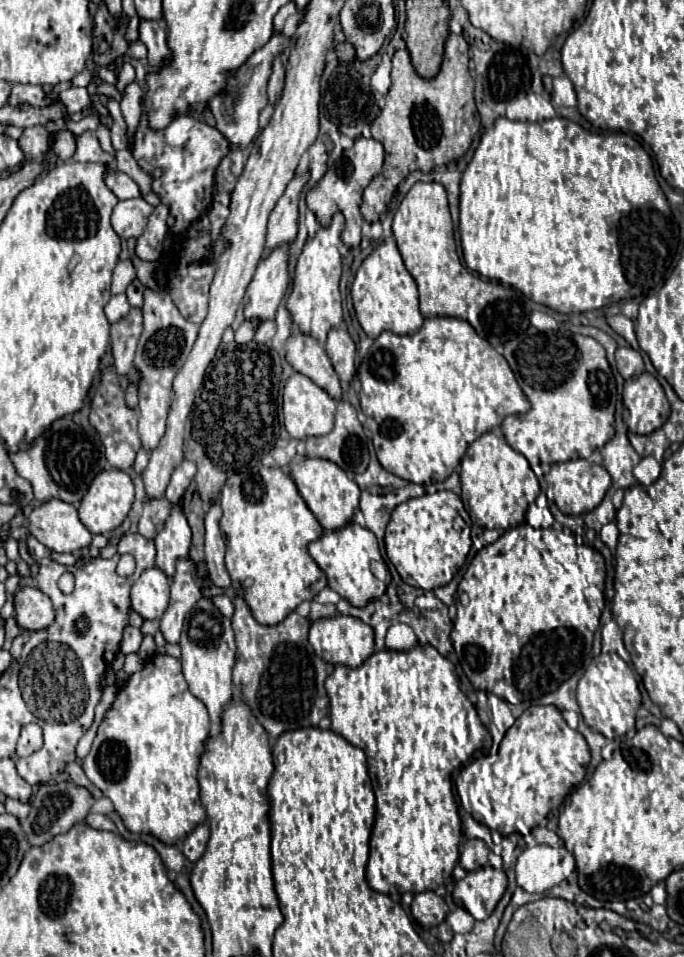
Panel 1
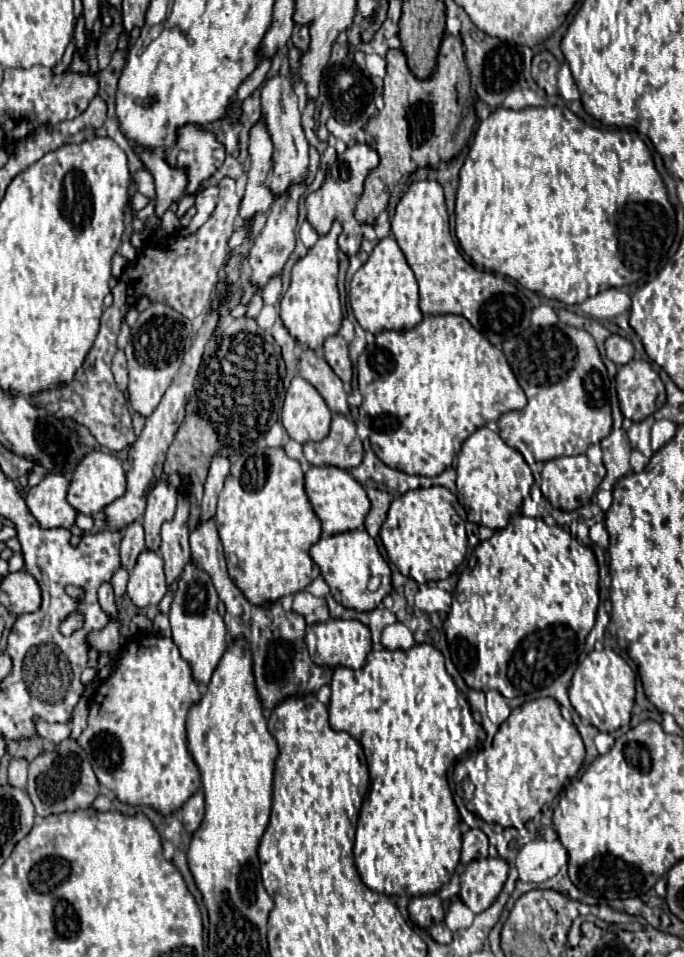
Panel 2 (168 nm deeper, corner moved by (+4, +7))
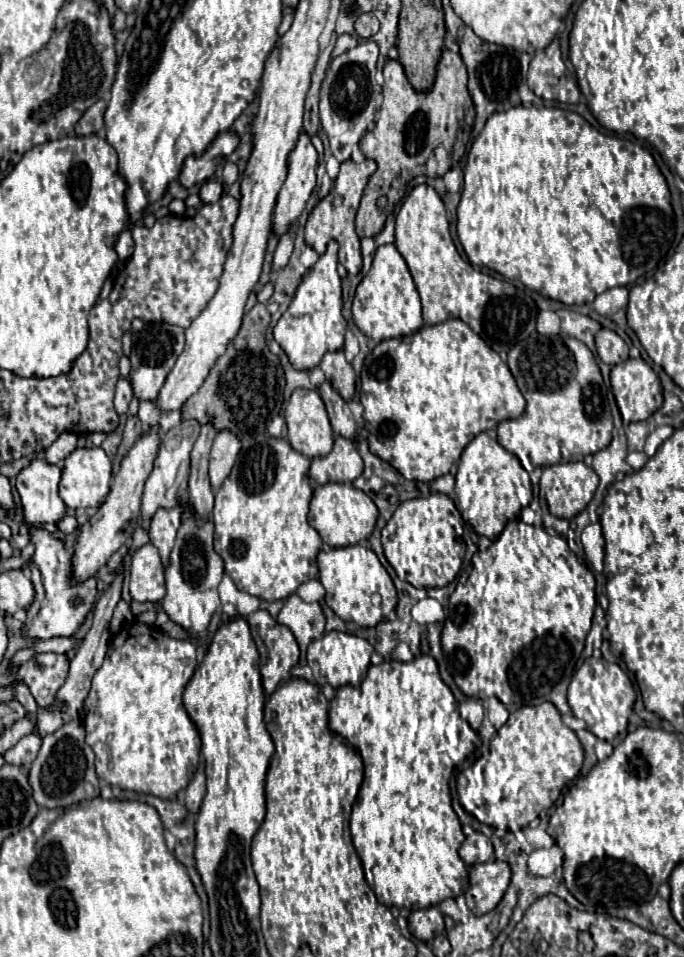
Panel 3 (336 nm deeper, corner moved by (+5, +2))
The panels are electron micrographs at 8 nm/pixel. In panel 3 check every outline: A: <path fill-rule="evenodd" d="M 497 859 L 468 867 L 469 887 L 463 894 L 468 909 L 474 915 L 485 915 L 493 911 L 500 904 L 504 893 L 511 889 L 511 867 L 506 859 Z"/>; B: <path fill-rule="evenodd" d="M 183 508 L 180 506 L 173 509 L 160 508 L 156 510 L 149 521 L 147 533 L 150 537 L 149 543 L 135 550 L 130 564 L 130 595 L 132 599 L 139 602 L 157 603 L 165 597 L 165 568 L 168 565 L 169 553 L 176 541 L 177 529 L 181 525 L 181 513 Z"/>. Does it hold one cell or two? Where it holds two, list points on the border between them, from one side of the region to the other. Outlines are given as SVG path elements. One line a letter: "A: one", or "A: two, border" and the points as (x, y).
A: one
B: two, border (151, 542), (159, 555), (165, 567)

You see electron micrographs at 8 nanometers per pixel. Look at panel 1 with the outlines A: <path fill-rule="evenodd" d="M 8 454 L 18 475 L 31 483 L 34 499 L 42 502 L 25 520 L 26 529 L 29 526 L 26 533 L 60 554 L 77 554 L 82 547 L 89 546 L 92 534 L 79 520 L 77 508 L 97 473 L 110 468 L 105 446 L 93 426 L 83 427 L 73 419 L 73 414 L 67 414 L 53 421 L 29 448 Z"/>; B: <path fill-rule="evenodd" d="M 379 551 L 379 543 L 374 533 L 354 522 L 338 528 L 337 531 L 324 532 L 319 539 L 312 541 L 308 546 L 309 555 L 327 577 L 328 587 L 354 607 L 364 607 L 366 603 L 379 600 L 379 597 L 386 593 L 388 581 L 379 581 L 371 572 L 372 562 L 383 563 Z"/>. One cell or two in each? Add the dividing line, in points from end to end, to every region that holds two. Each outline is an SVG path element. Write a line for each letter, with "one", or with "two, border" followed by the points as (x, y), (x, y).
A: two, border (42, 502), (56, 497), (70, 502), (76, 508)
B: one

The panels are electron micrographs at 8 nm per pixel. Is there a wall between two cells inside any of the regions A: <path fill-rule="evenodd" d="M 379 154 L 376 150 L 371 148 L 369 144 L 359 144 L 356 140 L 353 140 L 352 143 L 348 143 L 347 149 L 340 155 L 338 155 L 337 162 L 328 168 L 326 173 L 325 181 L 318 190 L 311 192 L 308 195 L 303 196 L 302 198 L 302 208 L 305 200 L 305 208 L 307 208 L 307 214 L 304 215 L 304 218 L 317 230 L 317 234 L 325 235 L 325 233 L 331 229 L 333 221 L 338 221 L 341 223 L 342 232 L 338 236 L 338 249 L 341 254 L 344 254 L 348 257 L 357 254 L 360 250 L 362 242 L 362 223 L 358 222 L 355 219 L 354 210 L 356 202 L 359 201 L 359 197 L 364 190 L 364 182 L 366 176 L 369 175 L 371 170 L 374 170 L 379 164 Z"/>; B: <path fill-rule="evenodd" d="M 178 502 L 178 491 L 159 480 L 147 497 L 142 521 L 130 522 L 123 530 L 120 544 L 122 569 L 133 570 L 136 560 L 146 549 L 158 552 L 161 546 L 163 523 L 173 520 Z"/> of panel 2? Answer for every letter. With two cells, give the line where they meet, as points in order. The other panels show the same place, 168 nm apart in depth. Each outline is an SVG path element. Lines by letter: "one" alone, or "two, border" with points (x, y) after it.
A: one
B: two, border (142, 521), (143, 538), (146, 548)

